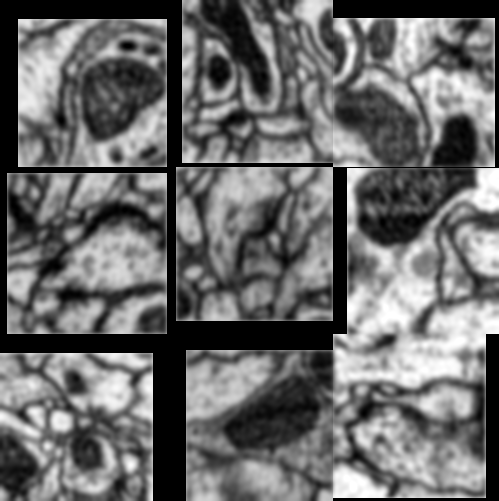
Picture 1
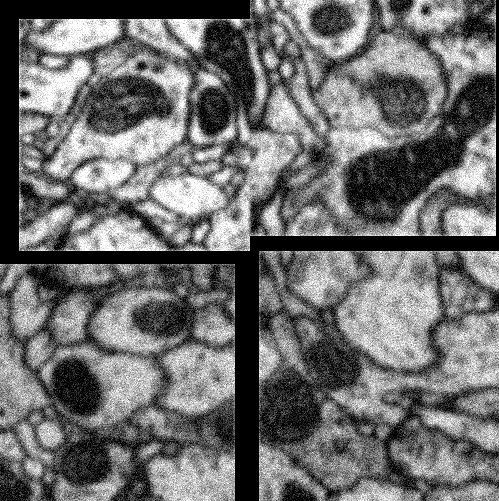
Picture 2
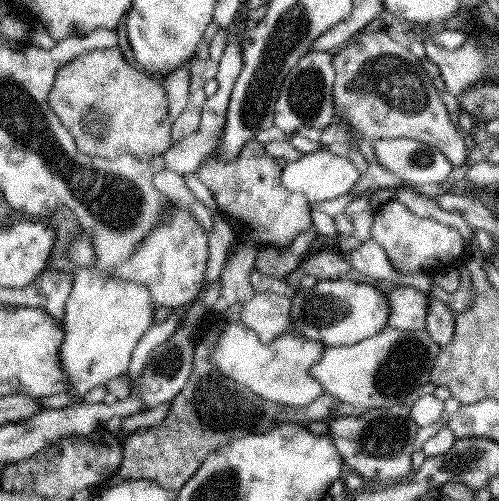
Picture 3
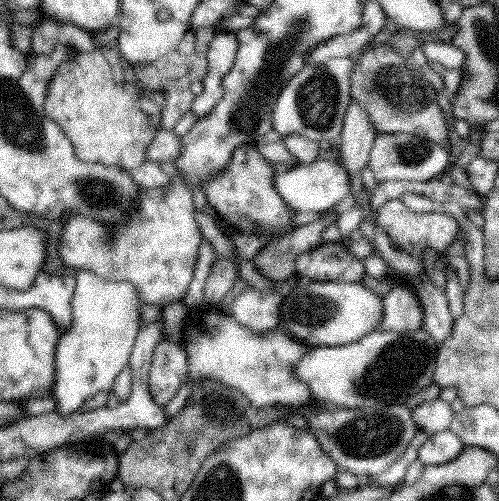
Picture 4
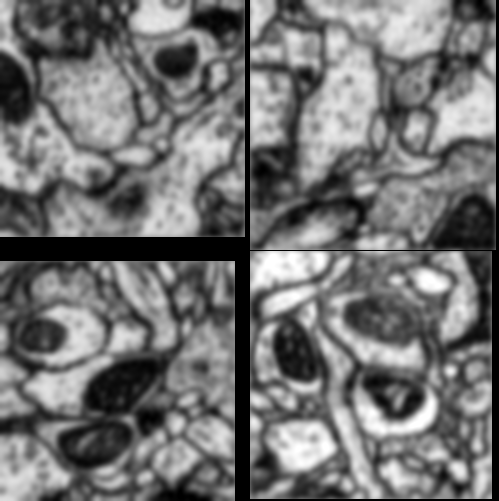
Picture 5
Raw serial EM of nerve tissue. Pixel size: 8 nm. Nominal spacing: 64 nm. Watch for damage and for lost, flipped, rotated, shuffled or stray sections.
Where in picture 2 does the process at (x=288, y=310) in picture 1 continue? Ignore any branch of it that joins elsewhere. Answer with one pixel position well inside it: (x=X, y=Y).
(x=322, y=268)

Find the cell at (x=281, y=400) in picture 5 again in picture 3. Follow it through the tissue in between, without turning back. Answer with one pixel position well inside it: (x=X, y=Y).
(x=305, y=146)

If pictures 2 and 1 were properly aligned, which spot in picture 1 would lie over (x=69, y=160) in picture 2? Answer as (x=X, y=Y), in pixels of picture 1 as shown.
(x=67, y=178)

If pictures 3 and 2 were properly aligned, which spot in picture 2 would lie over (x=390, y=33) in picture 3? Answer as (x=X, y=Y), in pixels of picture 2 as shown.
(x=126, y=58)

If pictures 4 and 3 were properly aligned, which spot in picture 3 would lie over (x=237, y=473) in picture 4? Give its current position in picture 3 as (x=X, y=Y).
(x=240, y=470)

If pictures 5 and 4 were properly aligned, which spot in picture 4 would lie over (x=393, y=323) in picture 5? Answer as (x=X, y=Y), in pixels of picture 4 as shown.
(x=411, y=92)

